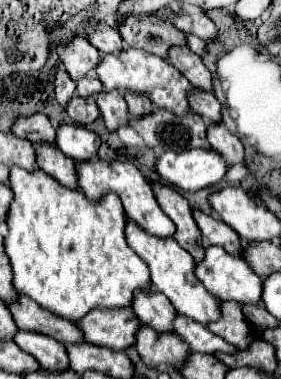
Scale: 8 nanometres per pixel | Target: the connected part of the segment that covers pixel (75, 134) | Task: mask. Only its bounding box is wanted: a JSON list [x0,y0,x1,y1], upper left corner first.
[55,123,101,161]

